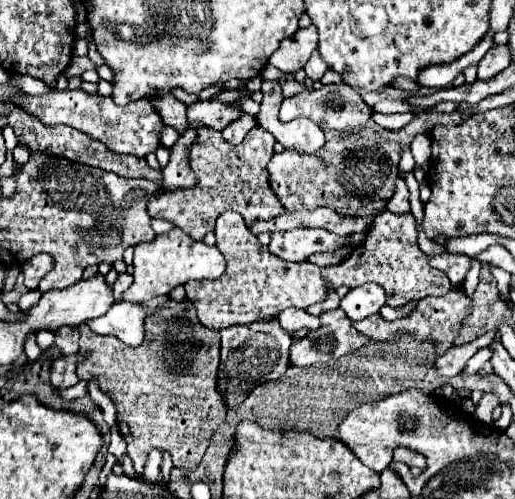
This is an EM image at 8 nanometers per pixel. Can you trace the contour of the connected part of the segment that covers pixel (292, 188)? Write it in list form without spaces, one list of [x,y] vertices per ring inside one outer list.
[[[429,110],[415,114],[413,122],[401,132],[359,130],[339,134],[337,138],[329,140],[321,150],[323,160],[317,160],[317,156],[303,156],[295,150],[285,150],[281,154],[275,154],[267,164],[271,188],[281,200],[281,204],[287,208],[287,212],[329,206],[341,216],[375,216],[385,210],[385,202],[395,190],[395,178],[399,174],[399,144],[411,144],[415,134],[427,132],[435,124],[461,124],[467,116],[469,114],[463,116],[461,112],[441,114]]]

